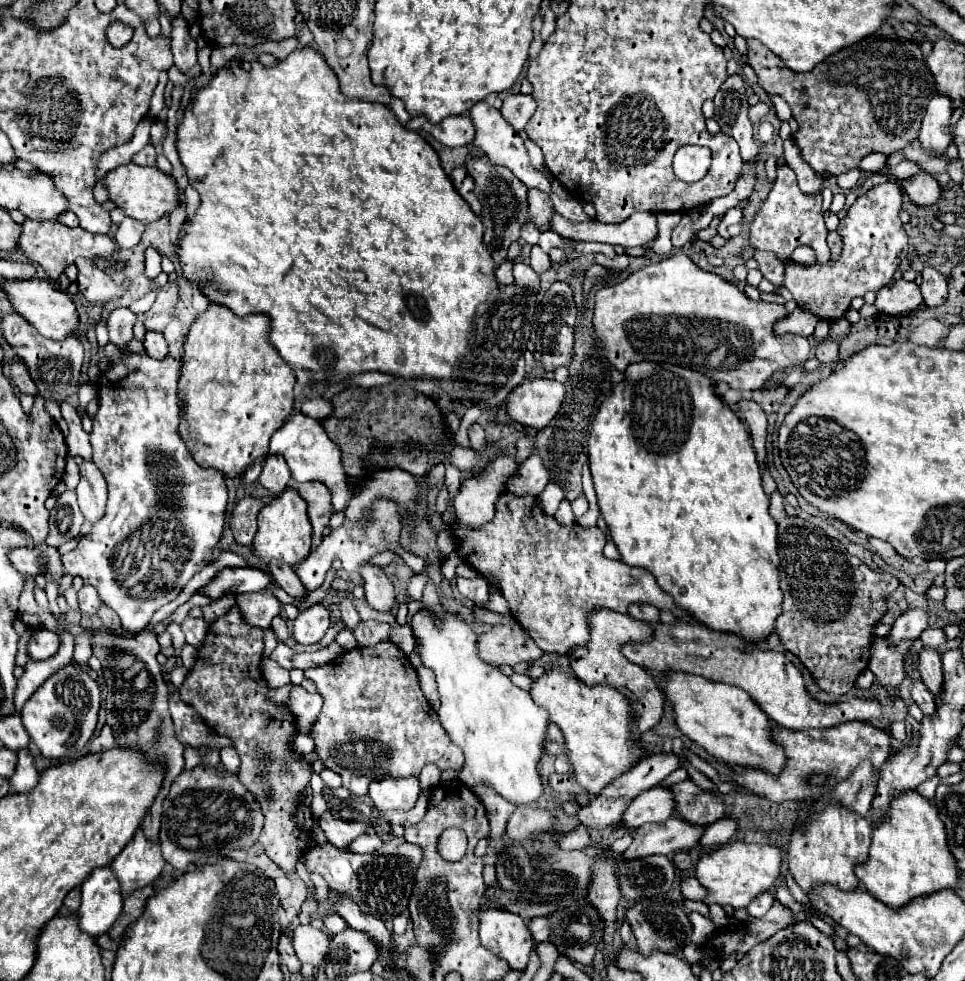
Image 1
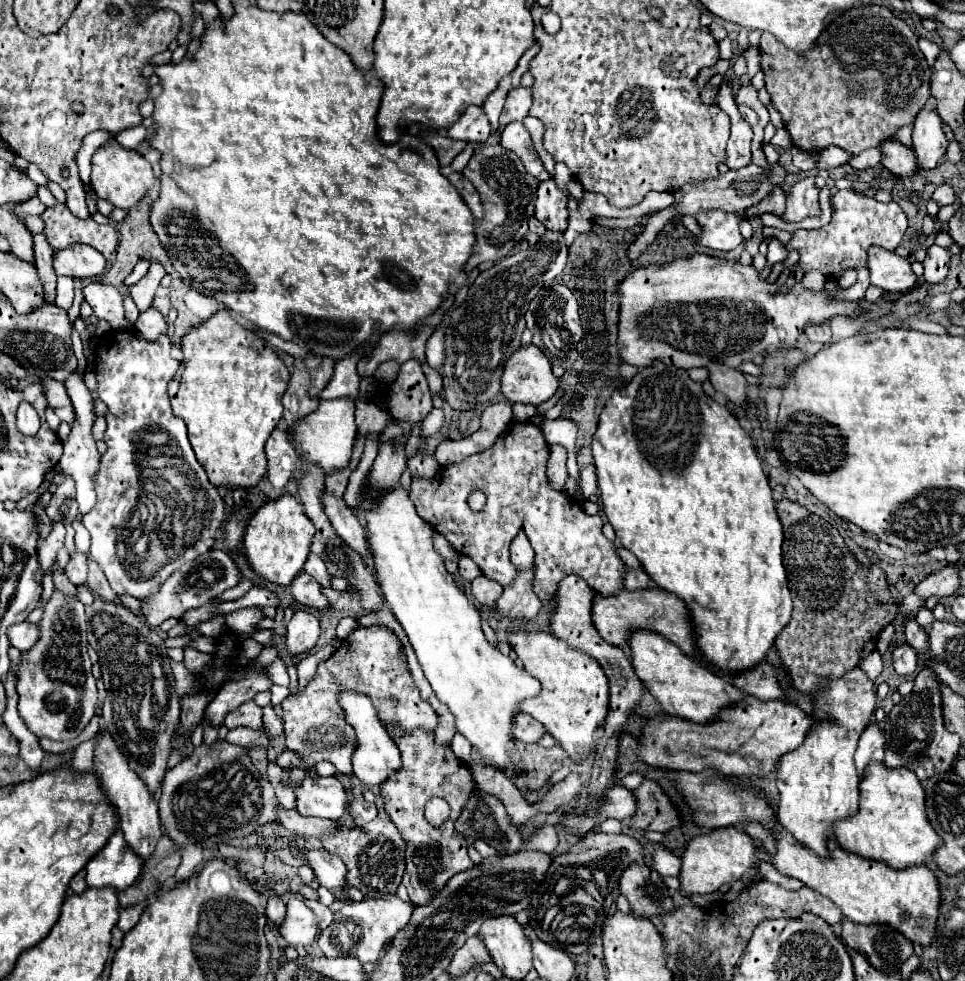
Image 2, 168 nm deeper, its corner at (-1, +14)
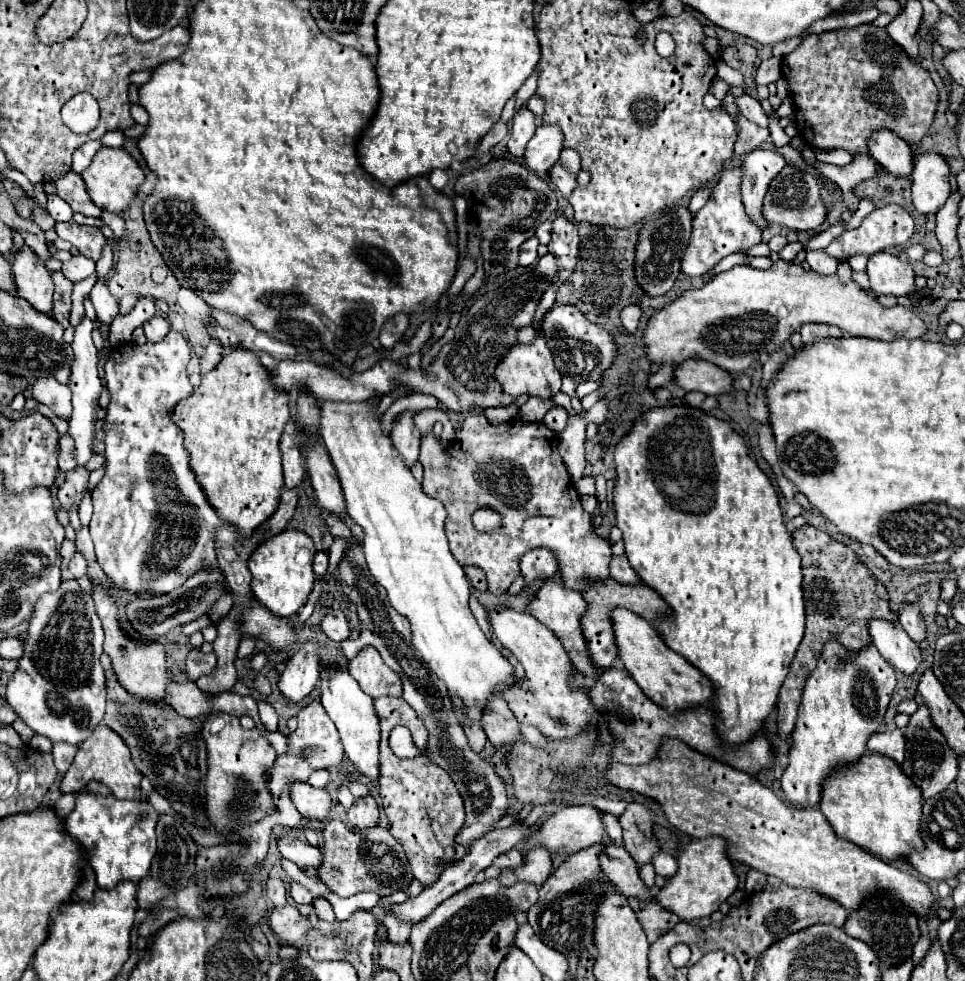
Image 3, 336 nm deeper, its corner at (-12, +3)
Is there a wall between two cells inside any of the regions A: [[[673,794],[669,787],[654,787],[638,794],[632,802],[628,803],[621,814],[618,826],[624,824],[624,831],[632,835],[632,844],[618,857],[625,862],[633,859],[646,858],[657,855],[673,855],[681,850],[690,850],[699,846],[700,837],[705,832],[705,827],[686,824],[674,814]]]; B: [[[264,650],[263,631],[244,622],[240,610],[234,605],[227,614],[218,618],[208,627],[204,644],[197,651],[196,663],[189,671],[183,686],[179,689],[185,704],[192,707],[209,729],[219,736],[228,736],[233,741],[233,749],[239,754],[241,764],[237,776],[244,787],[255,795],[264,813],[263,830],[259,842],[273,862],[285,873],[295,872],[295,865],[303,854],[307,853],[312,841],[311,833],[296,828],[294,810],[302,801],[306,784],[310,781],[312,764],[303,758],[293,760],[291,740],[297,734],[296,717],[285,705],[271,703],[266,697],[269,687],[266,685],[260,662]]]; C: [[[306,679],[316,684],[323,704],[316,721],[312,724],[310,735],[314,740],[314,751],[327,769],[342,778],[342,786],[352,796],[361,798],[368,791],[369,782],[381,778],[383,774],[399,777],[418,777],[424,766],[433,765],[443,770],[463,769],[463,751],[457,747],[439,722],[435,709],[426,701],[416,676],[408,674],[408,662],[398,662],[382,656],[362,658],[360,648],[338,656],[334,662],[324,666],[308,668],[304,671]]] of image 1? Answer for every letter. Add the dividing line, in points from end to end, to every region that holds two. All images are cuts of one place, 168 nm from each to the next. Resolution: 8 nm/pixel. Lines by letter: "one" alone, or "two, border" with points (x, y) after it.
A: two, border (673, 816), (663, 821), (644, 823), (630, 832)
B: one
C: one

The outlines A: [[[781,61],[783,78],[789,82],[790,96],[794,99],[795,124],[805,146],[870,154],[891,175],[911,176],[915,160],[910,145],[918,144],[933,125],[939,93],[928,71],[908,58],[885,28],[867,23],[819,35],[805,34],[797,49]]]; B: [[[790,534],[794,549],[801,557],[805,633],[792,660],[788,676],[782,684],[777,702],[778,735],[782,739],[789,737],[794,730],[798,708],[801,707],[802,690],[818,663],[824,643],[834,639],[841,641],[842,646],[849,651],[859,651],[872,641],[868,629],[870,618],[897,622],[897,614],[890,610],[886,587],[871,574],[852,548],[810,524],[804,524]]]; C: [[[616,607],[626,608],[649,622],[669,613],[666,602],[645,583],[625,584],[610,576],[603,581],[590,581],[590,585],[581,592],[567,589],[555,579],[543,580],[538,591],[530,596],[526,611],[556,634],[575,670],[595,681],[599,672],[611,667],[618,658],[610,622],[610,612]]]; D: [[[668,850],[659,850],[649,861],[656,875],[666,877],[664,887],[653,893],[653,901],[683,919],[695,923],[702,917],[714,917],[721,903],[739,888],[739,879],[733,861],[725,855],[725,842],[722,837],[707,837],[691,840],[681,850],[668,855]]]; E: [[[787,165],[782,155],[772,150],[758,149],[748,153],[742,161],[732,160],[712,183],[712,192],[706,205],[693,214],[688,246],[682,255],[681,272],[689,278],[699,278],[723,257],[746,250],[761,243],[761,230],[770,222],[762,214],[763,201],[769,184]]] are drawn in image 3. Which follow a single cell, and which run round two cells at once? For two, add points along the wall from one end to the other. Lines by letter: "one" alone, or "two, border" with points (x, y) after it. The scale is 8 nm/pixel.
A: two, border (909, 145), (897, 133), (883, 127), (876, 129), (867, 138), (868, 153)
B: one
C: two, border (581, 592), (586, 605), (579, 618), (579, 624), (586, 643), (587, 656), (599, 671)
D: two, border (674, 853), (677, 869), (667, 878)
E: two, border (741, 161), (740, 193), (745, 215), (760, 230)

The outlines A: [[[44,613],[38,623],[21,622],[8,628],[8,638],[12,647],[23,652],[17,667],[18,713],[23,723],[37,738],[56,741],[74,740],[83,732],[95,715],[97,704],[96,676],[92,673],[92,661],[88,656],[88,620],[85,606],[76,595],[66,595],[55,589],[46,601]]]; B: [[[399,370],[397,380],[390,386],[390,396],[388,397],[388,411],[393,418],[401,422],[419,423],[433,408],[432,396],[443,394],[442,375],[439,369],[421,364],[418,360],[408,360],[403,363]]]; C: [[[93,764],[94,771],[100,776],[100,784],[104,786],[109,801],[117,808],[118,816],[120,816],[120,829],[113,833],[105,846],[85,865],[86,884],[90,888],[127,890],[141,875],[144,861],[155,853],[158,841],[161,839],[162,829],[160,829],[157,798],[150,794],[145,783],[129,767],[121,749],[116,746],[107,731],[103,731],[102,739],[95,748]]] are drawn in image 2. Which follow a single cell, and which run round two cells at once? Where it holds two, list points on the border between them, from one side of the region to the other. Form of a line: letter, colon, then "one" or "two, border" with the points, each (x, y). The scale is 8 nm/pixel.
A: two, border (38, 622), (39, 637), (23, 653)
B: two, border (422, 365), (420, 368), (432, 395)
C: two, border (119, 829), (122, 831), (124, 841), (128, 847), (143, 861)

